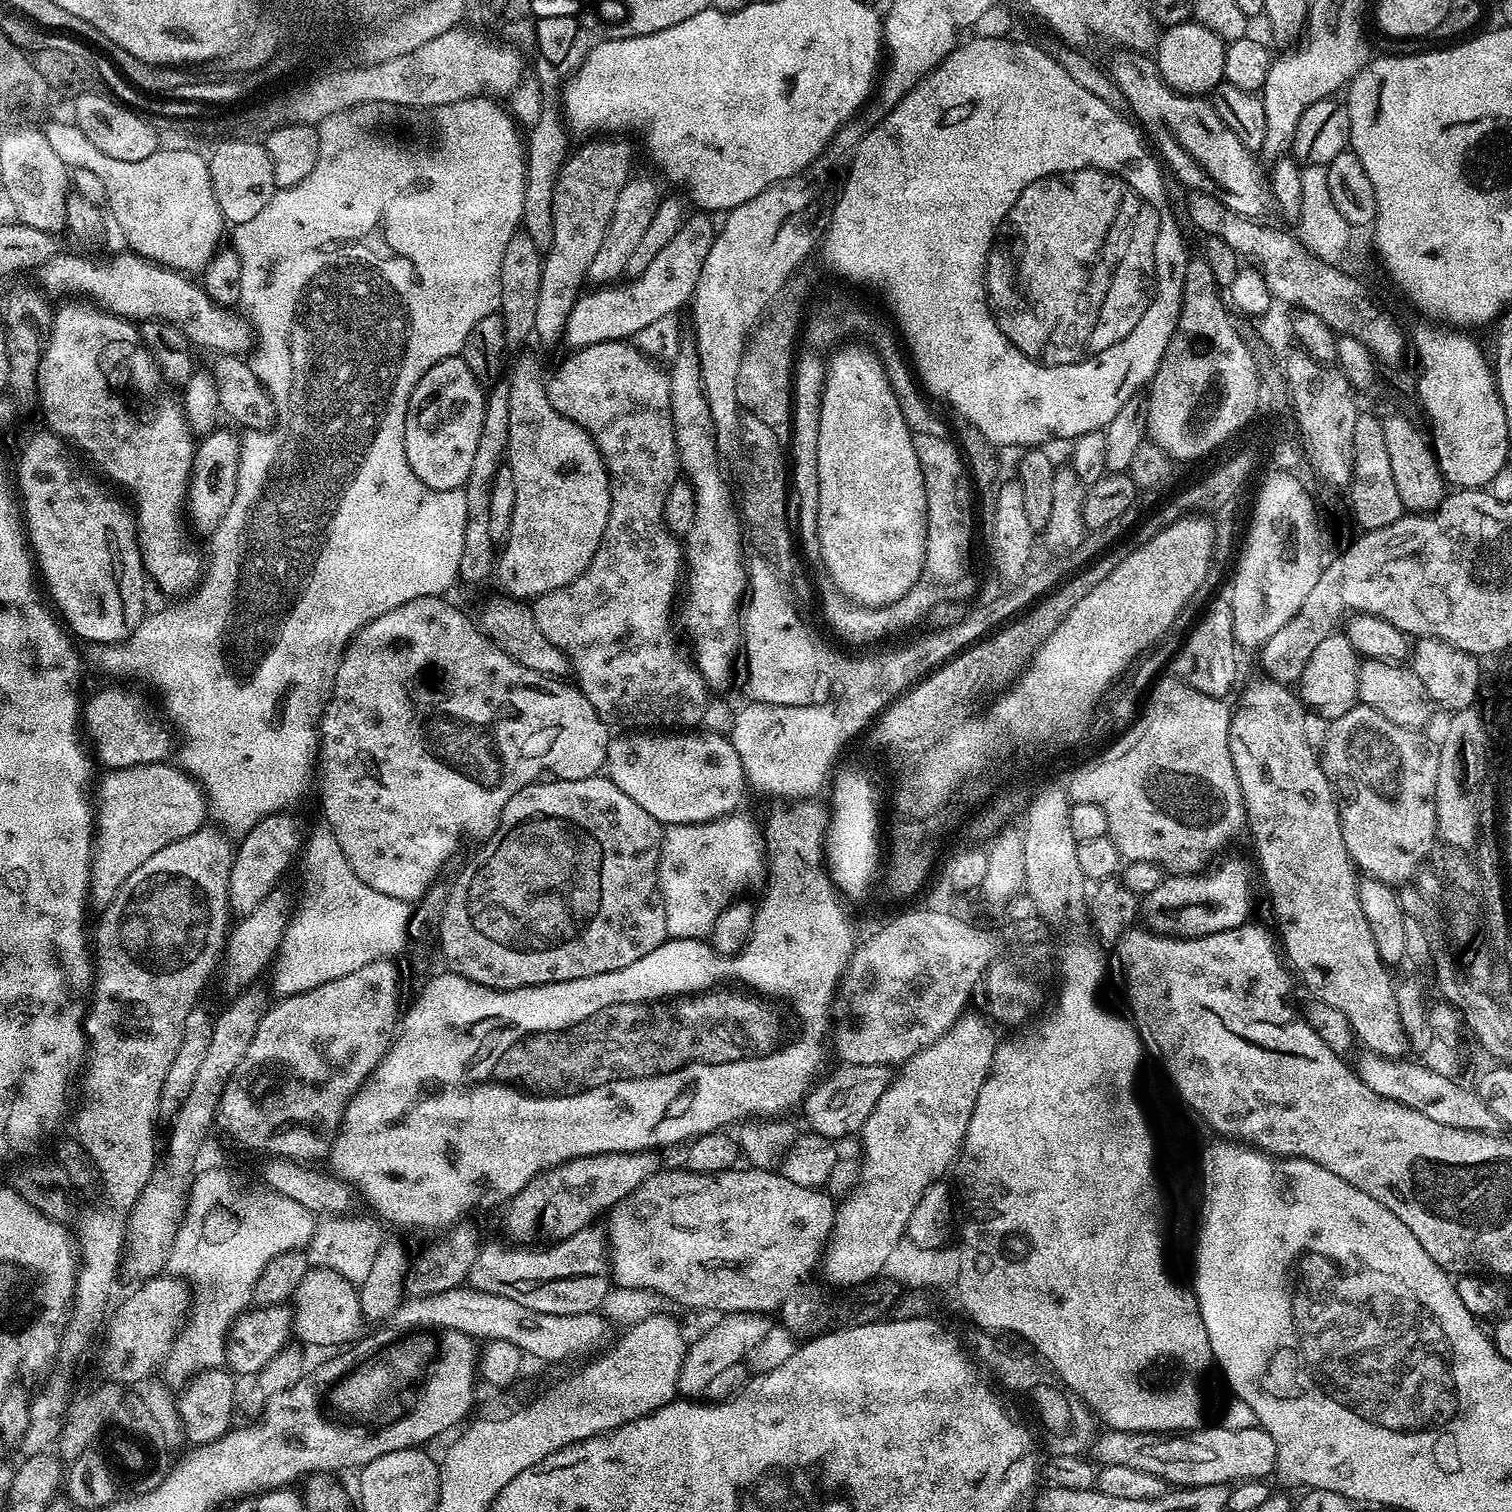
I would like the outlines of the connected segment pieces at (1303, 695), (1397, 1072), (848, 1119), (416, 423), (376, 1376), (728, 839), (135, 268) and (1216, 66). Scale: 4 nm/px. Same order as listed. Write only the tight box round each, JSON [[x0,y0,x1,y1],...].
[[1298,631,1362,722],[1356,1053,1502,1134],[802,1064,894,1142],[404,356,485,492],[330,1332,436,1420],[660,818,762,940],[43,250,254,357],[1154,22,1225,97]]

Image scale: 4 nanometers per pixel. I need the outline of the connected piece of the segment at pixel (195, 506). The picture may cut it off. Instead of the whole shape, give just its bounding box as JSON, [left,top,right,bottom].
[186,426,241,534]

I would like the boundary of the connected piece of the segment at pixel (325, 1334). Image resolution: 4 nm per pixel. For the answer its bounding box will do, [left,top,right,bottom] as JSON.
[294,1267,362,1349]

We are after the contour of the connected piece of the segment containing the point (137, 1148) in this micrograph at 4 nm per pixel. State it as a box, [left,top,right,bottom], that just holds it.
[75,826,234,1209]

